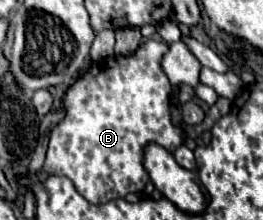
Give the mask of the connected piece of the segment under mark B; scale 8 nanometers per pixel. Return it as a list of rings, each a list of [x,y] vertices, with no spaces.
[[[149,40],[131,56],[109,56],[93,64],[91,70],[65,92],[67,116],[51,130],[43,170],[47,174],[71,178],[79,194],[91,204],[105,204],[117,198],[125,198],[129,192],[143,190],[145,182],[149,180],[149,174],[143,168],[143,148],[149,142],[159,142],[169,152],[174,152],[185,140],[183,128],[173,126],[169,118],[171,84],[159,64],[165,52],[167,52],[165,42]]]

